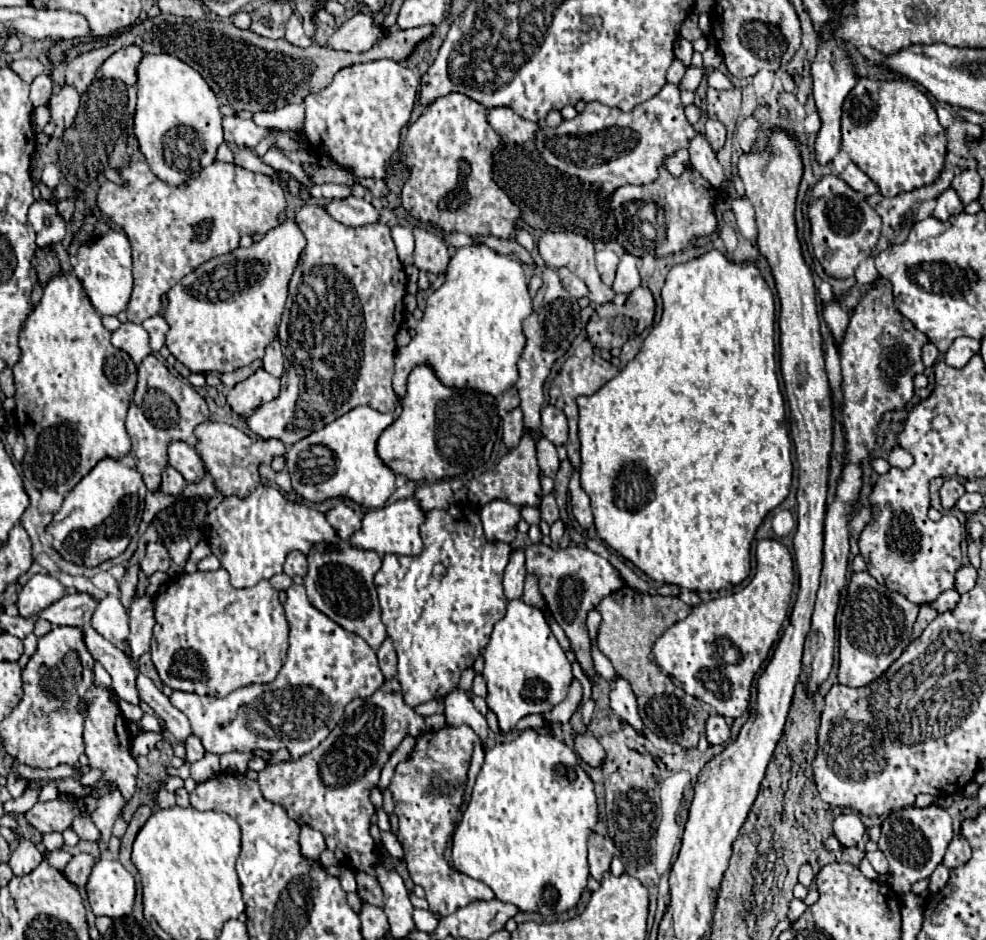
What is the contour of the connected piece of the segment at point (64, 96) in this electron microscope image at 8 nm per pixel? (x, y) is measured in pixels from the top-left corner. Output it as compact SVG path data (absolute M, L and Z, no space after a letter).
M63 84L61 90L53 94L49 100L51 120L57 124L52 137L61 138L63 130L73 124L77 108L79 108L79 92L71 84Z

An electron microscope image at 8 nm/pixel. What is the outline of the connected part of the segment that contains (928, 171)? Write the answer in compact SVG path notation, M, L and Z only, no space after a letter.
M859 78L843 104L841 134L841 150L877 184L883 196L897 196L931 184L943 168L945 130L929 98L911 80Z

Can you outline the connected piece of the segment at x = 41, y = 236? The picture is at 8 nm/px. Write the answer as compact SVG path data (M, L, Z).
M38 182L37 186L41 190L43 202L35 202L29 210L29 222L37 232L37 246L57 244L65 236L65 222L57 214L57 208L51 200L51 190L41 182Z

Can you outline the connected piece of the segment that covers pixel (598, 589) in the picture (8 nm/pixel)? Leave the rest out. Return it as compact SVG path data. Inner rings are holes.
M531 544L525 550L527 556L527 572L539 576L539 588L543 598L547 600L547 606L553 614L553 618L559 622L559 626L565 630L577 660L581 662L581 668L585 676L593 676L593 660L589 652L589 636L587 636L587 612L597 608L597 604L619 590L623 586L623 578L615 566L609 564L609 560L601 558L599 554L591 552L589 548L581 546L569 546L565 550L553 550L545 544Z

